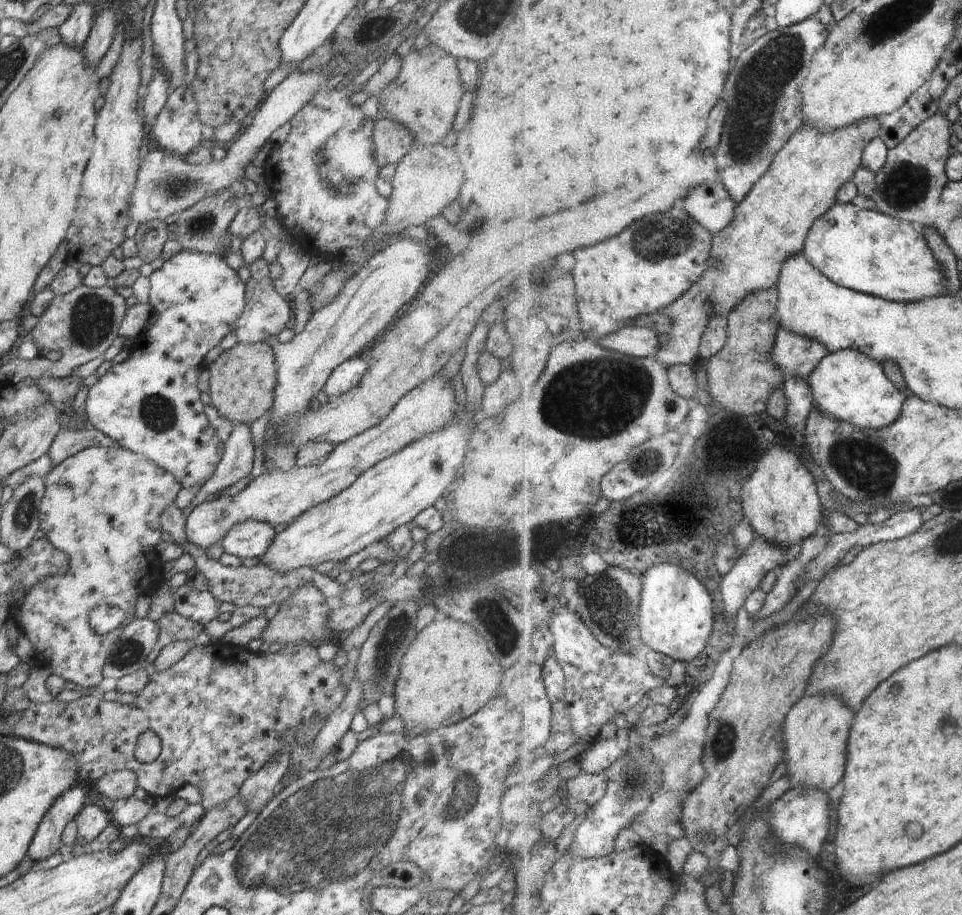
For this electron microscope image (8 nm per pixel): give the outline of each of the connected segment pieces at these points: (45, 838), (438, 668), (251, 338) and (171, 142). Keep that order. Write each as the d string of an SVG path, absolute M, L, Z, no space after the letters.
M72 787L52 804L52 808L46 812L46 816L38 825L27 850L32 862L46 860L59 852L63 844L62 831L71 820L75 820L84 802L86 802L86 792L82 788Z
M438 616L417 633L409 652L406 652L400 662L399 679L396 680L394 693L395 714L402 719L406 733L412 736L460 722L472 716L474 712L482 710L488 704L488 700L496 696L503 672L504 668L473 626L458 622L449 616Z
M264 258L256 260L249 266L250 279L245 284L246 308L242 316L236 320L235 333L240 344L254 344L255 342L267 342L269 338L274 338L286 329L286 324L292 317L289 299L280 296L274 285L273 279L268 272L268 262Z
M179 85L169 93L164 108L156 116L156 124L149 129L164 150L186 157L189 152L204 143L200 131L202 125L199 103L194 98L194 90L191 86Z

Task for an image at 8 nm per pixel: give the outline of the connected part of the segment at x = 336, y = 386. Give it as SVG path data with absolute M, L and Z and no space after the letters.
M352 357L338 365L334 372L330 374L323 391L331 398L342 396L348 390L352 390L356 384L360 384L362 376L368 370L366 357Z

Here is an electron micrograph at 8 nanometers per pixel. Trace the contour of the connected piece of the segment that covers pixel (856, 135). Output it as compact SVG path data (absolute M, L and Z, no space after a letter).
M868 118L865 122L854 122L840 130L820 132L814 126L802 125L791 137L790 142L780 150L770 170L754 186L744 202L737 203L736 220L722 232L714 235L714 248L709 256L709 267L700 281L700 285L692 287L678 302L674 302L667 312L673 318L668 344L664 343L657 358L671 367L676 364L694 364L700 358L700 344L704 330L710 320L716 316L727 315L738 304L744 302L750 294L760 290L774 288L781 280L784 264L805 250L810 230L818 219L821 219L838 203L838 192L844 184L848 184L863 167L863 158L870 142L880 137L882 132L881 118Z

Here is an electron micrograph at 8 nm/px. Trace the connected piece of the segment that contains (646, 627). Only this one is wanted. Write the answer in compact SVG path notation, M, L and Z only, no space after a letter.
M660 564L646 572L640 608L640 630L646 649L654 649L676 661L700 658L715 637L717 613L709 588L678 564Z

